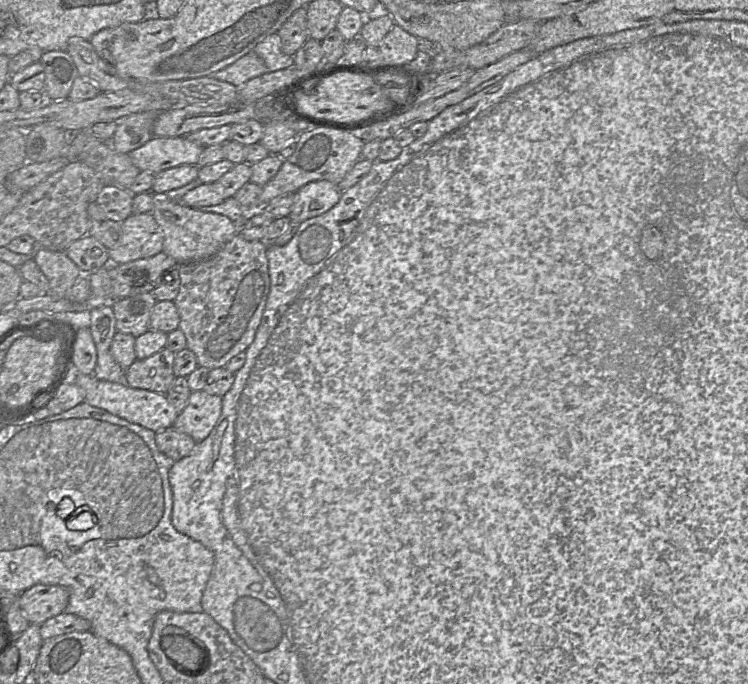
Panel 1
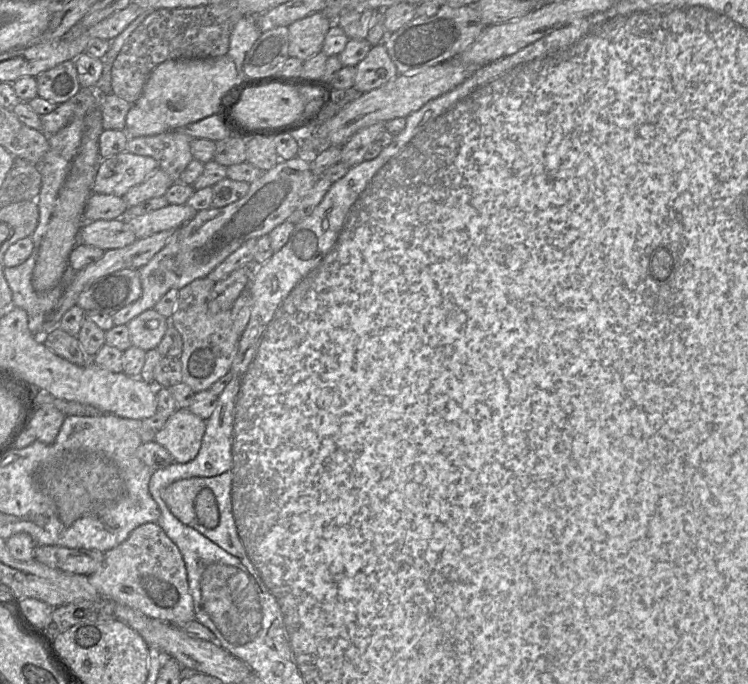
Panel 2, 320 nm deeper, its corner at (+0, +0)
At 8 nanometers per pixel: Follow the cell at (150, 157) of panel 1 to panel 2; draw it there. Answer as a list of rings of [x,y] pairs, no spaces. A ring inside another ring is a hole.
[[[123,151],[101,159],[93,183],[93,193],[123,197],[158,168],[152,157]]]

